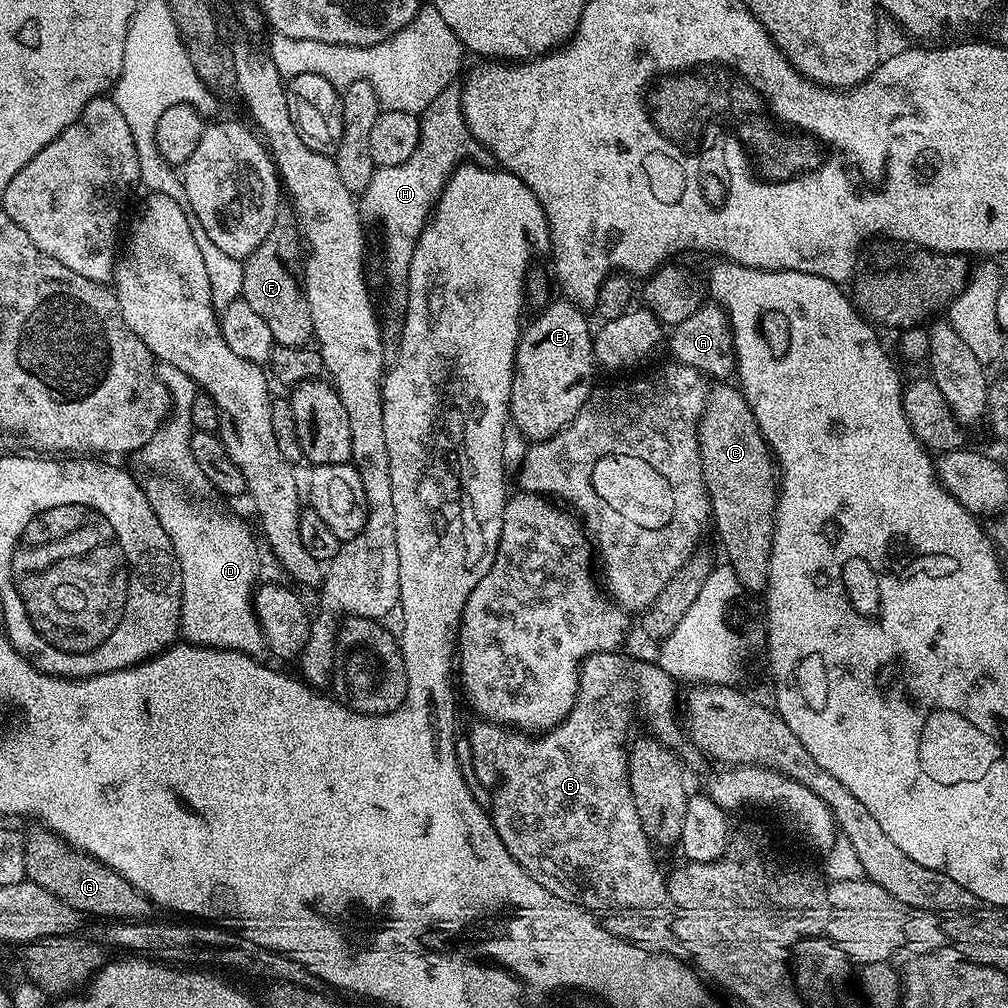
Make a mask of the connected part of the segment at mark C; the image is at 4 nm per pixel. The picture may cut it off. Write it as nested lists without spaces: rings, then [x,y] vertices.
[[[720,382],[708,393],[704,417],[700,419],[702,474],[712,503],[711,523],[724,543],[727,563],[738,574],[745,593],[763,593],[768,586],[768,567],[776,529],[778,468],[773,453],[760,432],[758,422],[743,392]]]

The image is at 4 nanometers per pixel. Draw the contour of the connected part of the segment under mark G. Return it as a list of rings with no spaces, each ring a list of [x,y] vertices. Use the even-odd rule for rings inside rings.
[[[36,826],[32,833],[24,836],[24,874],[42,886],[42,890],[50,890],[50,894],[62,898],[62,902],[85,917],[105,916],[103,919],[108,922],[135,922],[149,919],[154,912],[152,901],[130,886],[126,878],[110,870],[102,861],[73,848],[43,826]]]

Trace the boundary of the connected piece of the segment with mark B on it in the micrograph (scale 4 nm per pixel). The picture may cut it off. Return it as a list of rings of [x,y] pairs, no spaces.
[[[620,650],[599,652],[584,659],[583,664],[580,665],[580,685],[576,691],[576,701],[570,710],[570,714],[558,727],[551,728],[549,732],[529,734],[505,728],[503,724],[491,720],[477,719],[475,721],[476,725],[469,730],[468,736],[466,736],[466,742],[470,746],[470,754],[474,758],[473,774],[475,783],[477,785],[480,783],[492,795],[492,808],[490,804],[492,825],[496,828],[498,838],[502,838],[506,850],[510,850],[514,862],[518,862],[518,866],[522,866],[522,870],[526,870],[526,874],[530,874],[530,878],[534,878],[534,882],[538,882],[538,886],[546,886],[546,890],[550,890],[550,894],[554,894],[571,904],[577,904],[585,912],[591,913],[610,934],[614,934],[620,940],[628,940],[640,948],[645,948],[647,952],[663,953],[667,949],[664,947],[668,943],[671,945],[674,940],[668,885],[666,876],[660,873],[655,860],[652,858],[653,845],[636,816],[634,794],[630,790],[630,782],[628,781],[628,748],[626,747],[626,741],[629,739],[628,727],[632,724],[632,715],[635,712],[648,723],[648,728],[652,731],[649,733],[653,737],[664,742],[672,742],[672,739],[679,732],[681,735],[681,725],[680,728],[676,725],[676,687],[678,687],[678,684],[673,676],[660,668],[659,663],[647,664],[644,660],[631,660],[630,657],[623,656],[622,653],[623,651]]]

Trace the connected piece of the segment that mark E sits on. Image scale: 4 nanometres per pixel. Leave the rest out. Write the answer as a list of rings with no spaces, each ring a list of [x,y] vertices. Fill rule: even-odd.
[[[567,298],[543,305],[532,321],[523,325],[516,344],[516,370],[508,414],[519,435],[528,442],[558,434],[582,410],[591,394],[598,365],[593,348],[594,328],[588,325],[585,309]]]

